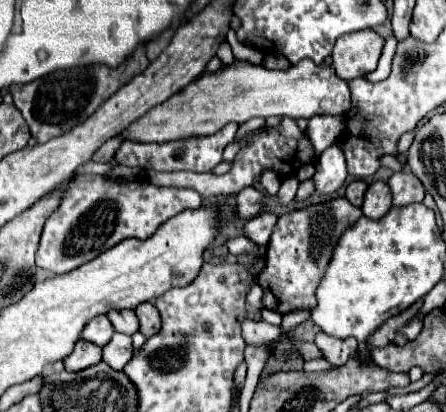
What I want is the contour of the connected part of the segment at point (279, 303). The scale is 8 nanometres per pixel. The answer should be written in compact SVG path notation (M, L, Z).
M332 198L320 204L292 210L278 218L266 252L266 268L260 272L264 288L264 308L281 315L296 310L316 308L316 288L332 260L332 252L344 230L362 216L362 210L352 206L346 198Z

